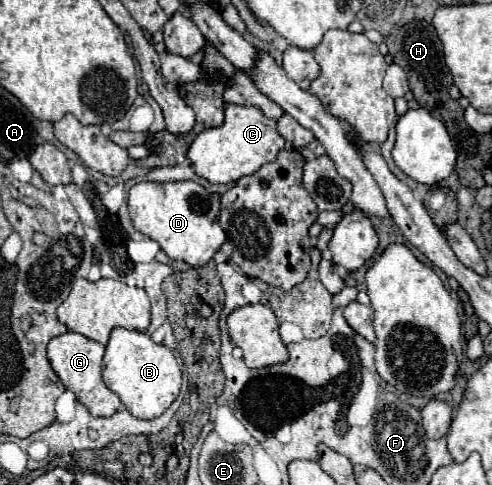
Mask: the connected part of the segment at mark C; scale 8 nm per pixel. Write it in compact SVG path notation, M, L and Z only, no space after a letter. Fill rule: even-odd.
M227 104L225 122L219 128L203 130L193 140L187 158L201 178L213 184L229 184L237 182L241 176L257 172L267 162L275 162L279 150L283 148L285 138L277 132L277 120L265 116L257 106Z

